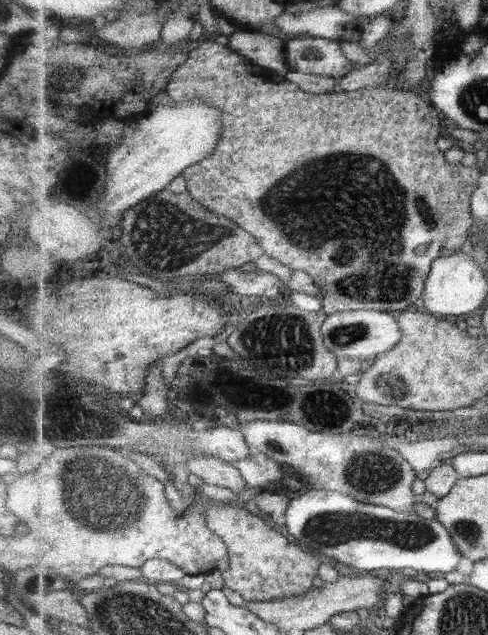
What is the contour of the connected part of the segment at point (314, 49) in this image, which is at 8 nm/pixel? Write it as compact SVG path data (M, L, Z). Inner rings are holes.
M292 37L286 44L290 71L326 75L338 80L352 73L358 65L345 57L339 41L327 38Z

